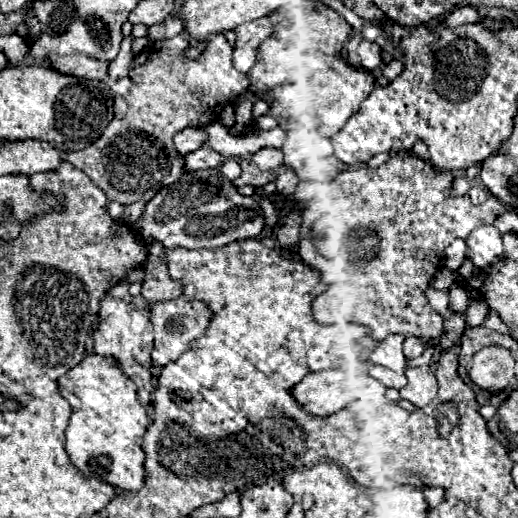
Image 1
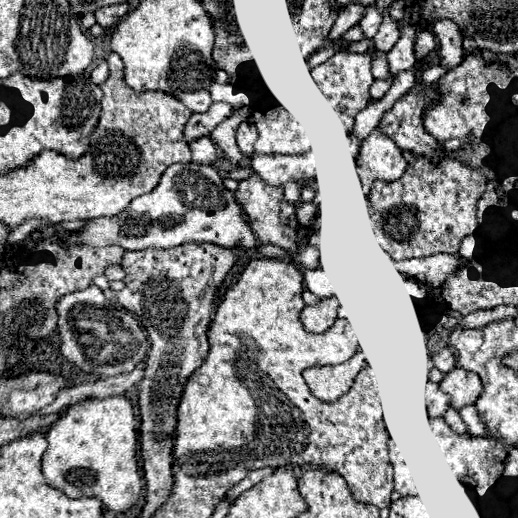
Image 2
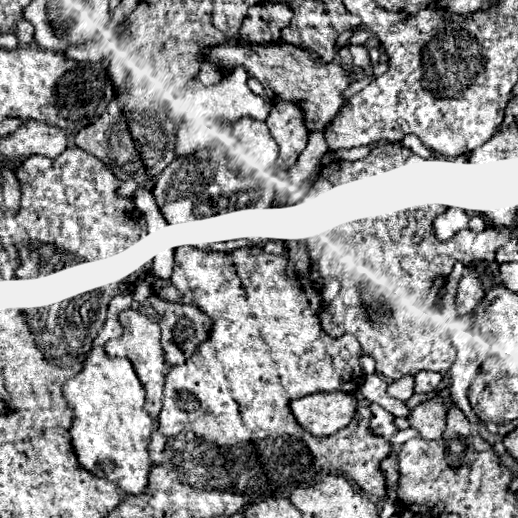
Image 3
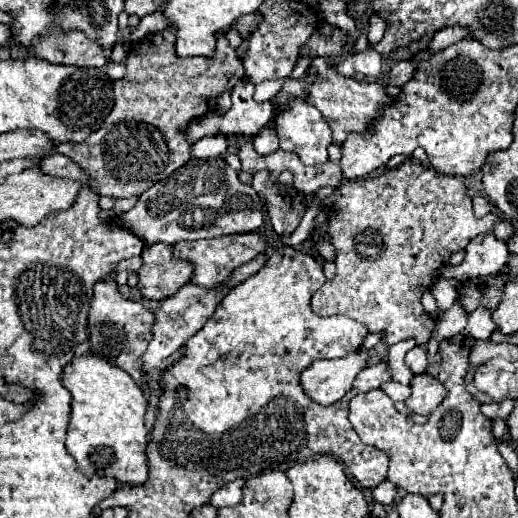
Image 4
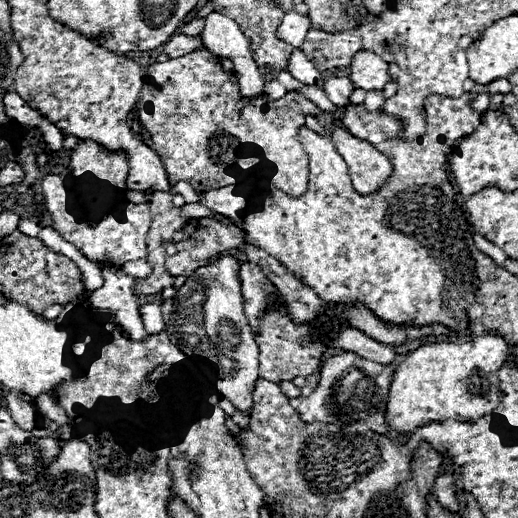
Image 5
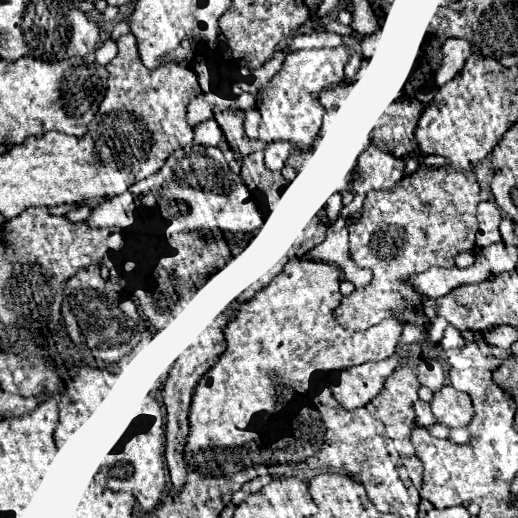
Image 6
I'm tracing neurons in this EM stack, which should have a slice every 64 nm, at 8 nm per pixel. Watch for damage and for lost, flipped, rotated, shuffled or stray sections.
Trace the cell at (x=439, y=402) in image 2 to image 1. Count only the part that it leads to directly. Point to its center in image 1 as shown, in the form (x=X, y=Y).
(x=391, y=379)

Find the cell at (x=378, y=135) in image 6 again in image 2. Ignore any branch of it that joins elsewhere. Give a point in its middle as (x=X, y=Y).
(x=403, y=123)

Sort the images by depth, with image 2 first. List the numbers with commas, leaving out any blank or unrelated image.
2, 6, 5, 4, 1, 3

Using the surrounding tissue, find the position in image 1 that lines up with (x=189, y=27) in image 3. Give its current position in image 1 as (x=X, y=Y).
(x=206, y=72)

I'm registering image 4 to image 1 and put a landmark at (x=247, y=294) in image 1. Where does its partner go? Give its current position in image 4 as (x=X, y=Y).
(x=245, y=284)

